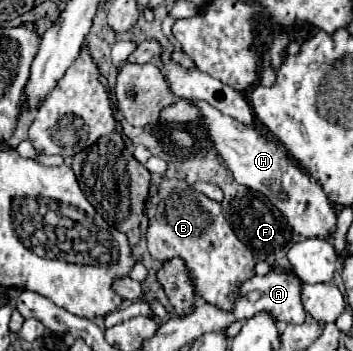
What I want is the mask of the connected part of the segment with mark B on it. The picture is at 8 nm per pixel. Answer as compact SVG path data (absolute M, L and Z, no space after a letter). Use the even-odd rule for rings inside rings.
M163 175L155 195L145 201L145 213L149 217L147 247L151 257L161 263L175 257L183 259L195 293L219 309L231 309L239 285L255 275L255 259L225 221L221 205L195 191L185 179Z

